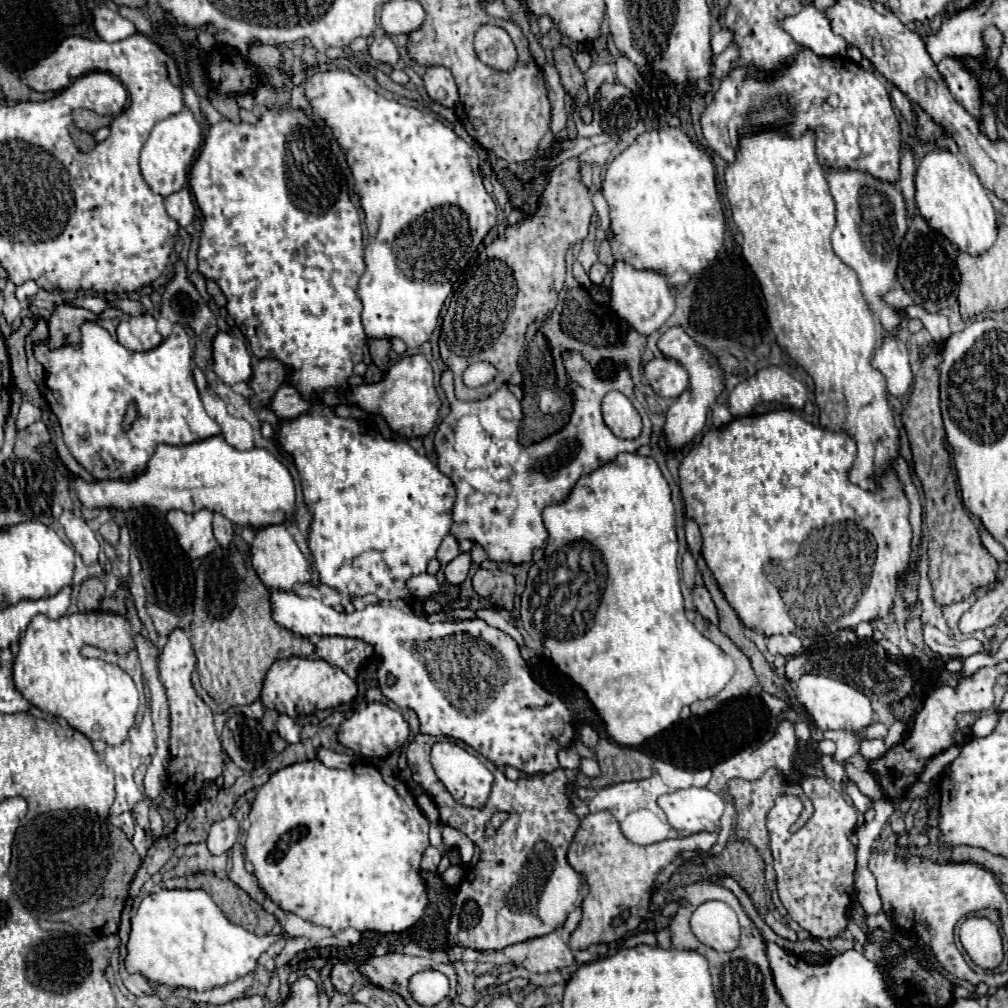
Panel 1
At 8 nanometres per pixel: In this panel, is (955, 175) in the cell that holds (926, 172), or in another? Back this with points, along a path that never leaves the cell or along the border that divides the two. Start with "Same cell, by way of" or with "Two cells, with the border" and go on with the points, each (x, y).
Same cell, by way of (941, 164)

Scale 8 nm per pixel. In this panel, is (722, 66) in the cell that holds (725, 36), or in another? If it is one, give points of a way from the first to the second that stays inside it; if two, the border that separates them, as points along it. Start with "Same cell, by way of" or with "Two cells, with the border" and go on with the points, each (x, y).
Two cells, with the border (713, 57), (719, 56), (722, 52), (724, 52), (724, 50), (726, 50), (726, 48), (729, 45), (731, 45)

